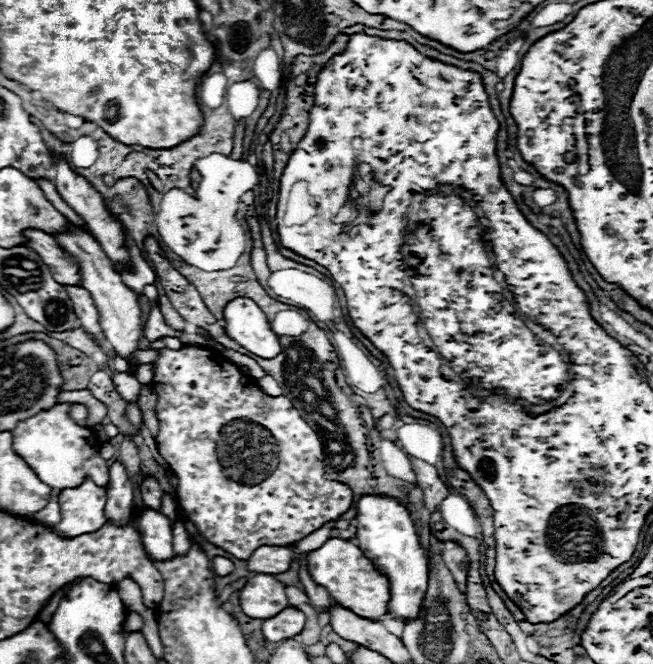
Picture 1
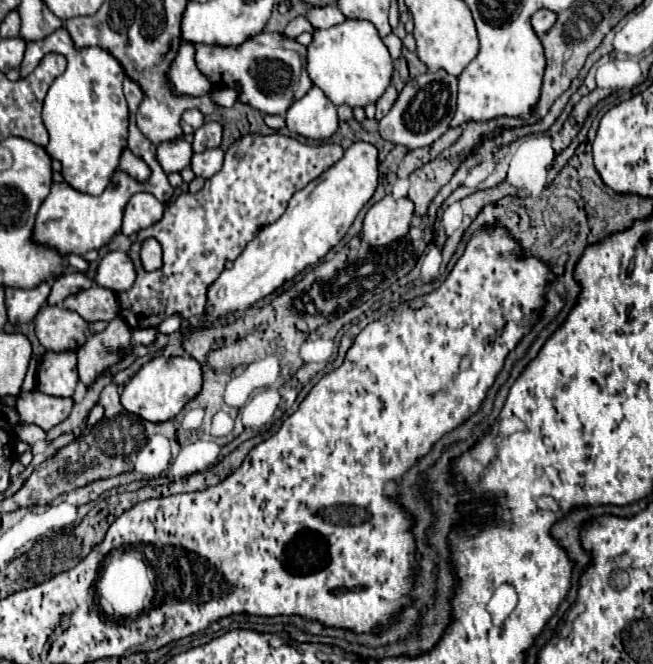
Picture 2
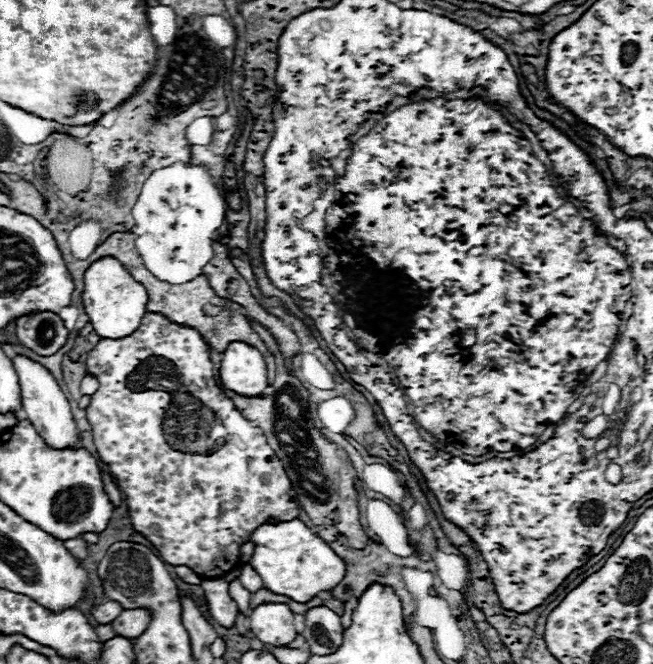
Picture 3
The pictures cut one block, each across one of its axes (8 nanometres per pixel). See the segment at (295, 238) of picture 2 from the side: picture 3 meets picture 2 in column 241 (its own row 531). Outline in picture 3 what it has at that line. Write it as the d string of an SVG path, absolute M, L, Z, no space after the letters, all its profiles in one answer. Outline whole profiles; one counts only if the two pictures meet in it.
M300 520L262 524L254 530L252 542L256 542L250 564L264 580L264 586L276 594L284 594L296 602L310 602L320 592L332 592L346 574L346 562Z

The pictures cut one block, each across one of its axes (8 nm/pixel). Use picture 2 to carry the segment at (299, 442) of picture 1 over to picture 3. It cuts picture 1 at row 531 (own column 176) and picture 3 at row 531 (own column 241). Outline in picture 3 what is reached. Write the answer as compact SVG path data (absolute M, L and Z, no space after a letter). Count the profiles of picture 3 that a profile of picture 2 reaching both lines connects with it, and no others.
M146 312L140 322L140 328L136 328L136 332L132 332L124 338L116 338L116 340L102 338L92 348L92 352L88 352L88 358L86 358L86 372L94 372L100 382L98 390L92 394L90 406L86 408L90 426L92 426L92 434L94 434L94 444L96 444L96 450L100 454L102 462L108 464L110 474L114 476L114 480L118 480L118 488L126 496L134 530L140 532L142 536L146 536L154 544L154 548L158 550L158 554L164 562L172 564L172 566L188 566L202 578L220 578L220 576L226 576L230 570L238 568L240 546L244 542L248 542L248 536L252 536L252 532L260 524L264 524L268 516L274 516L280 520L292 520L300 512L292 482L288 480L288 474L284 472L284 466L280 464L278 456L268 446L264 432L260 428L250 426L250 422L244 420L244 416L240 416L240 410L234 406L234 402L226 396L220 382L214 378L212 366L214 364L210 360L210 348L208 348L206 340L200 336L200 332L196 332L194 328L170 322L166 316L160 316L156 312Z

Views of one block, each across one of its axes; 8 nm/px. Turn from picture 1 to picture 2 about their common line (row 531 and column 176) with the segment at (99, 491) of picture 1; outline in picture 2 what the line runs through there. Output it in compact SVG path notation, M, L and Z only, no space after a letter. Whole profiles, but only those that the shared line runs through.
M186 40L180 44L180 50L168 68L166 78L176 96L204 96L212 90L212 84L200 76L192 60L192 44Z

